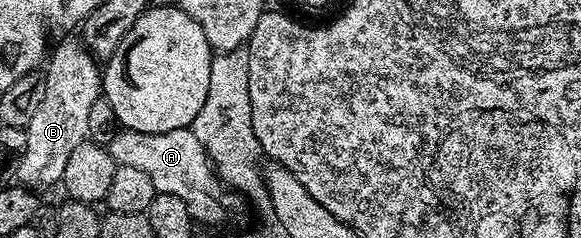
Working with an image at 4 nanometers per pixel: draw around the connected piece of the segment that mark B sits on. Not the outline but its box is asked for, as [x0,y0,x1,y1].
[16,40,103,191]

